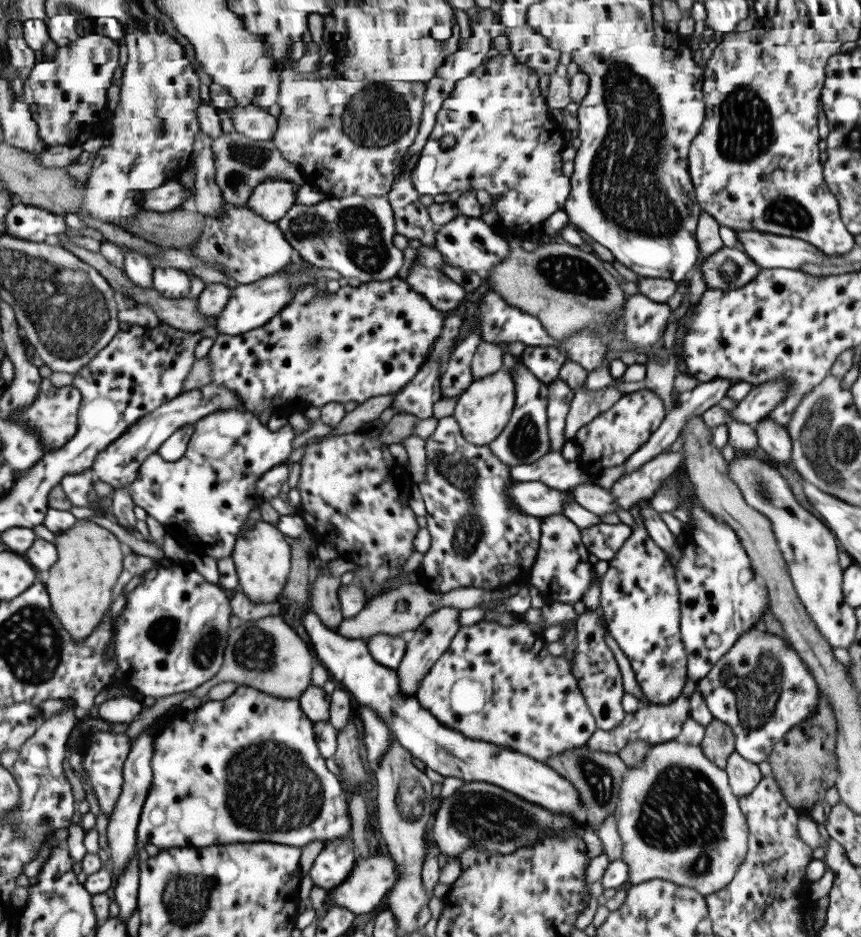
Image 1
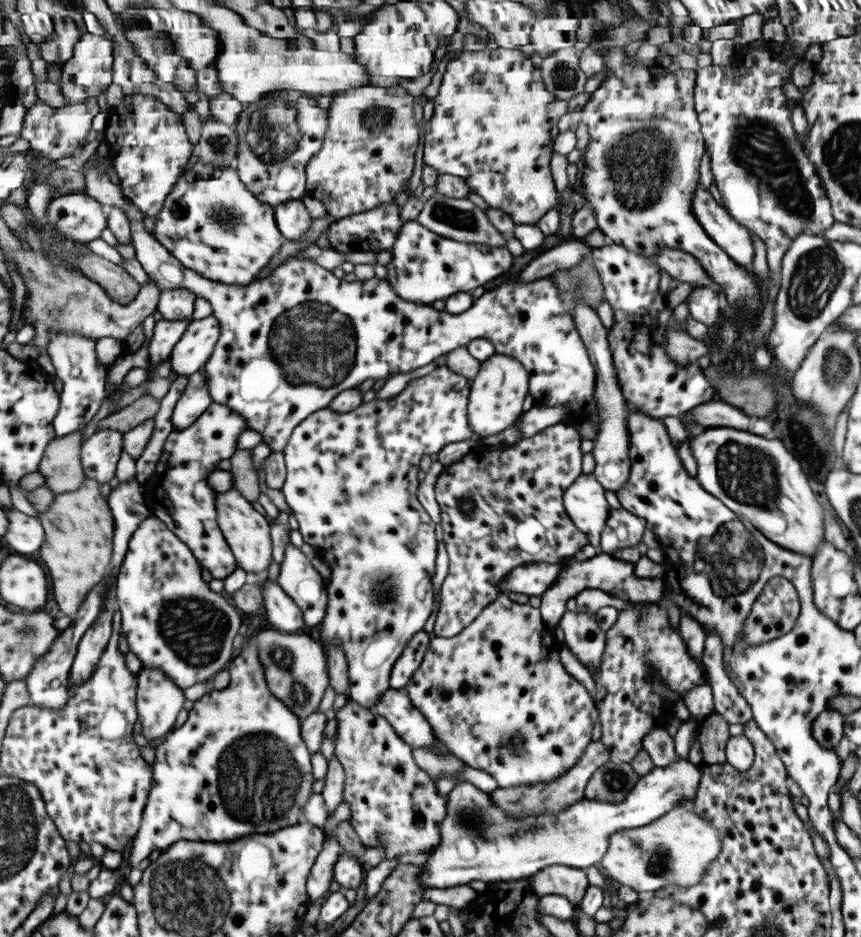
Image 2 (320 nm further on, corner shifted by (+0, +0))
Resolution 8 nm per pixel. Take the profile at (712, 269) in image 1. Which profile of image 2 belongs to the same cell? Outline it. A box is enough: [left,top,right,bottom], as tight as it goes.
[654,248,708,288]

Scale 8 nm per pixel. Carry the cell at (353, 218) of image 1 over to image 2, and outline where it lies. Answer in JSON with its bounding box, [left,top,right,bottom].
[273,199,312,242]

